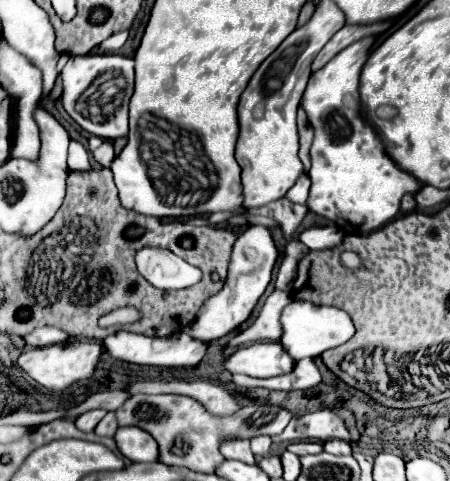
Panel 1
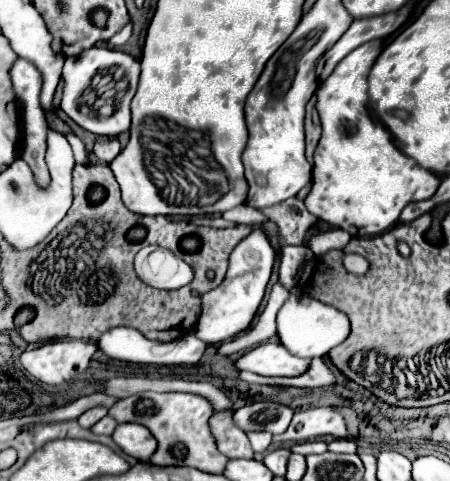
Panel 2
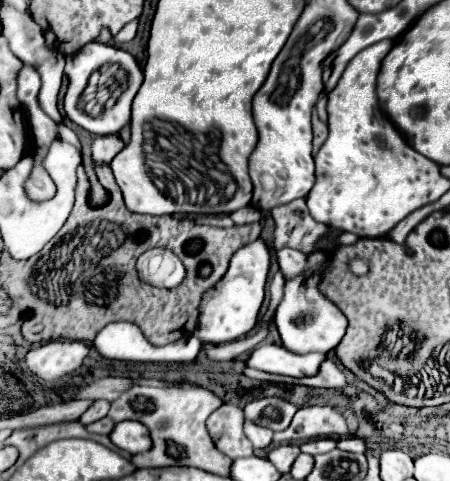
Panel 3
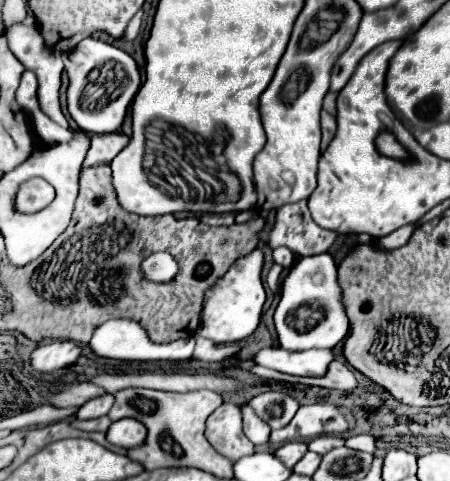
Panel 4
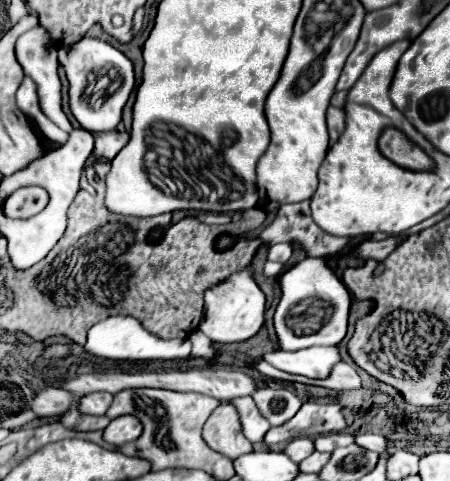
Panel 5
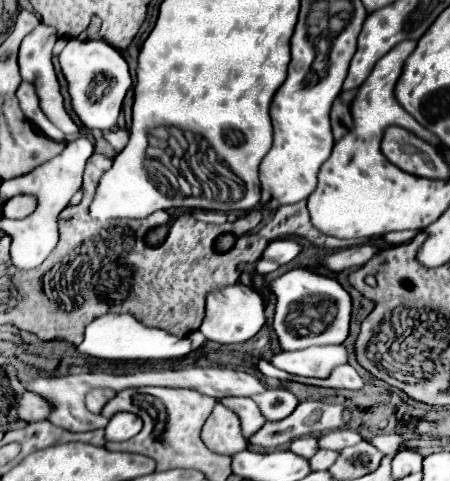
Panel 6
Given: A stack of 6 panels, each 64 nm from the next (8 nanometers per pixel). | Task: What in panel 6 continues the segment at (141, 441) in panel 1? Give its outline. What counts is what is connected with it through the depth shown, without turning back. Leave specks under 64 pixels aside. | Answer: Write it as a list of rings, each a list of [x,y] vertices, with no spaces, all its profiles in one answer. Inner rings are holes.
[[[116,412],[106,426],[106,440],[124,442],[142,430],[142,418],[128,412]]]

